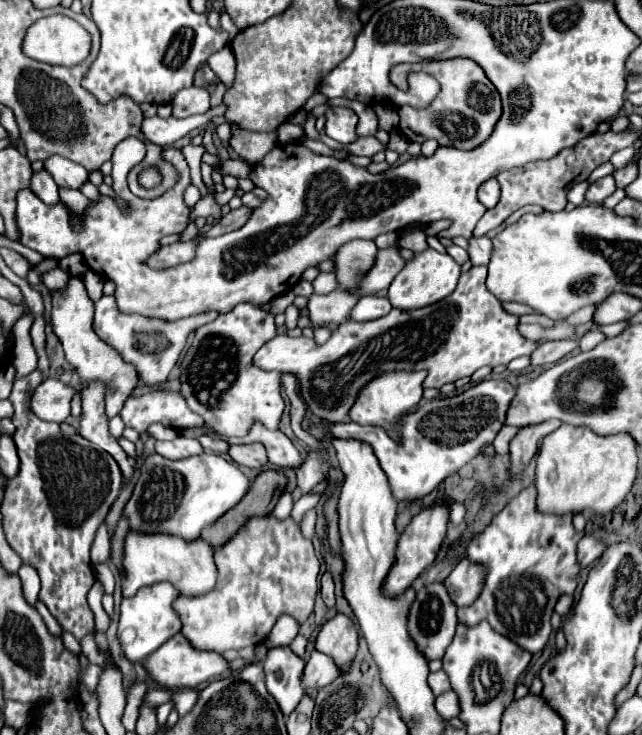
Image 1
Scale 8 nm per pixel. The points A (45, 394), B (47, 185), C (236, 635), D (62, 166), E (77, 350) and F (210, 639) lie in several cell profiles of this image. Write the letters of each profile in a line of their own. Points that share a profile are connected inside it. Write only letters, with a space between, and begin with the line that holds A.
A
B
C F
D
E

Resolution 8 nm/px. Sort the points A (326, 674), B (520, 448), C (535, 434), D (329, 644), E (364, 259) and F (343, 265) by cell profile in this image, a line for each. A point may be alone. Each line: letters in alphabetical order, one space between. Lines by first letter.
A
B C
D
E F

